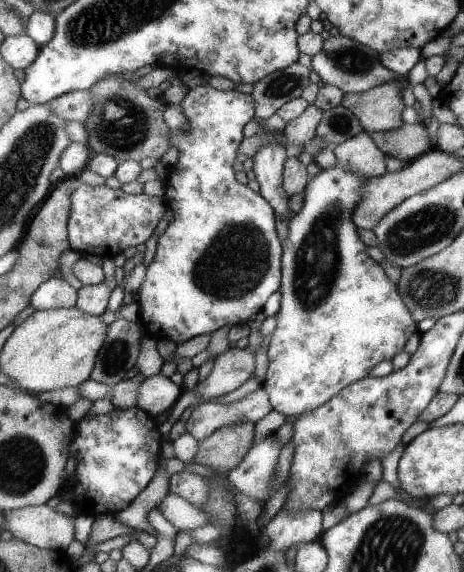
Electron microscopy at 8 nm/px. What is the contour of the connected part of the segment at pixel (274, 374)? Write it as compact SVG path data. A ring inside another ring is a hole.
M335 163L335 166L321 169L317 175L308 180L307 186L304 188L303 204L299 212L296 212L288 222L288 236L283 241L283 280L280 288L282 297L279 311L276 313L276 327L271 334L272 337L267 350L268 368L266 377L262 382L265 392L270 395L272 408L285 416L298 417L303 413L314 411L317 407L321 407L333 399L345 387L349 387L351 383L355 383L359 379L365 379L376 365L393 358L395 354L399 354L403 350L405 342L409 340L409 336L417 330L416 320L410 309L407 308L403 296L400 295L398 286L387 277L385 268L367 253L369 246L363 242L359 234L359 228L353 221L353 212L364 198L366 180L360 174L346 169L343 163Z

